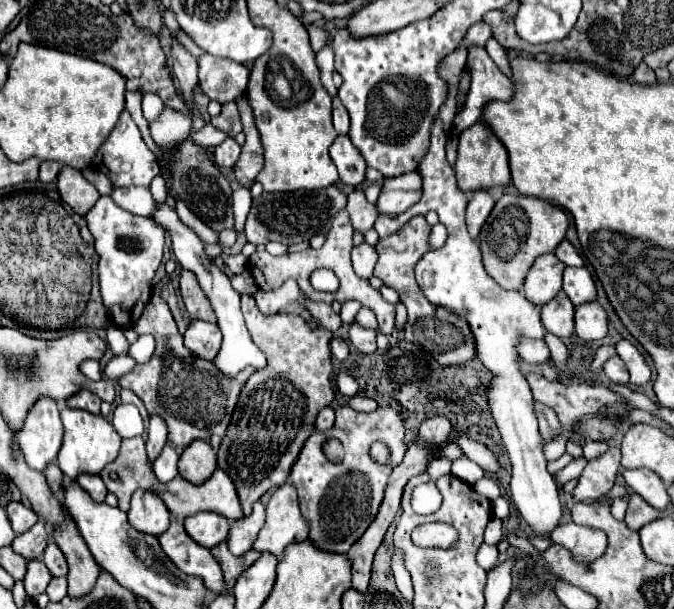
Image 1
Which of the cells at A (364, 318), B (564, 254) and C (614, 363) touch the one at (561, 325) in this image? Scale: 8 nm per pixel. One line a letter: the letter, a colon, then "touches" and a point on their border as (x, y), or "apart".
A: apart
B: apart
C: apart

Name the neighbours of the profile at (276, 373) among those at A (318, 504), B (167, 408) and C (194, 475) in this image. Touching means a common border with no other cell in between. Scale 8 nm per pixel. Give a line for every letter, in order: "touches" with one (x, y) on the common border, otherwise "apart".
A: touches (299, 455)
B: touches (236, 401)
C: touches (216, 459)

